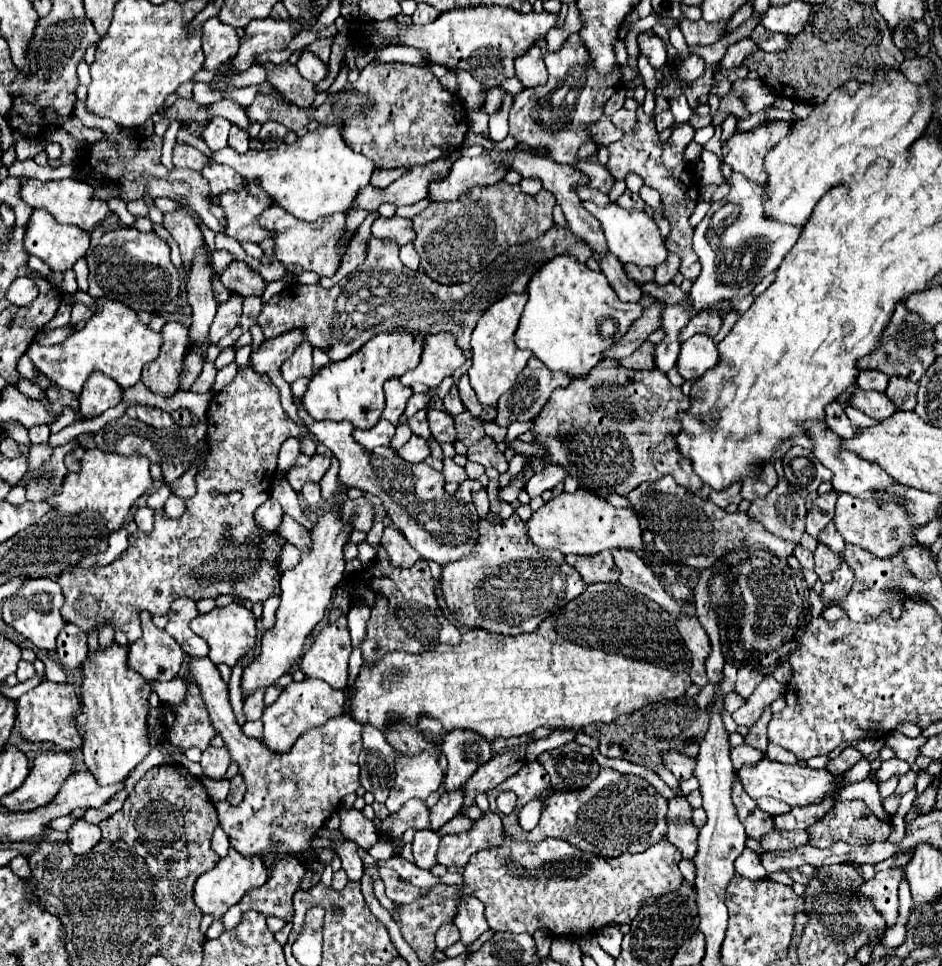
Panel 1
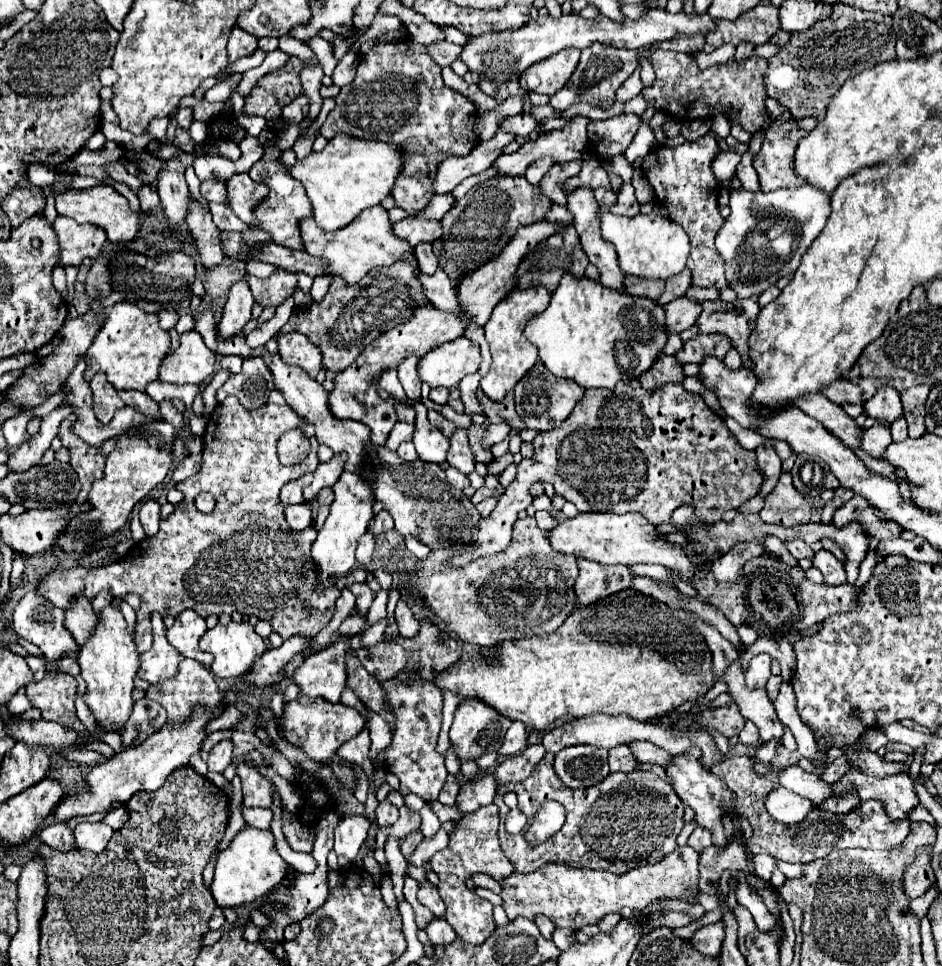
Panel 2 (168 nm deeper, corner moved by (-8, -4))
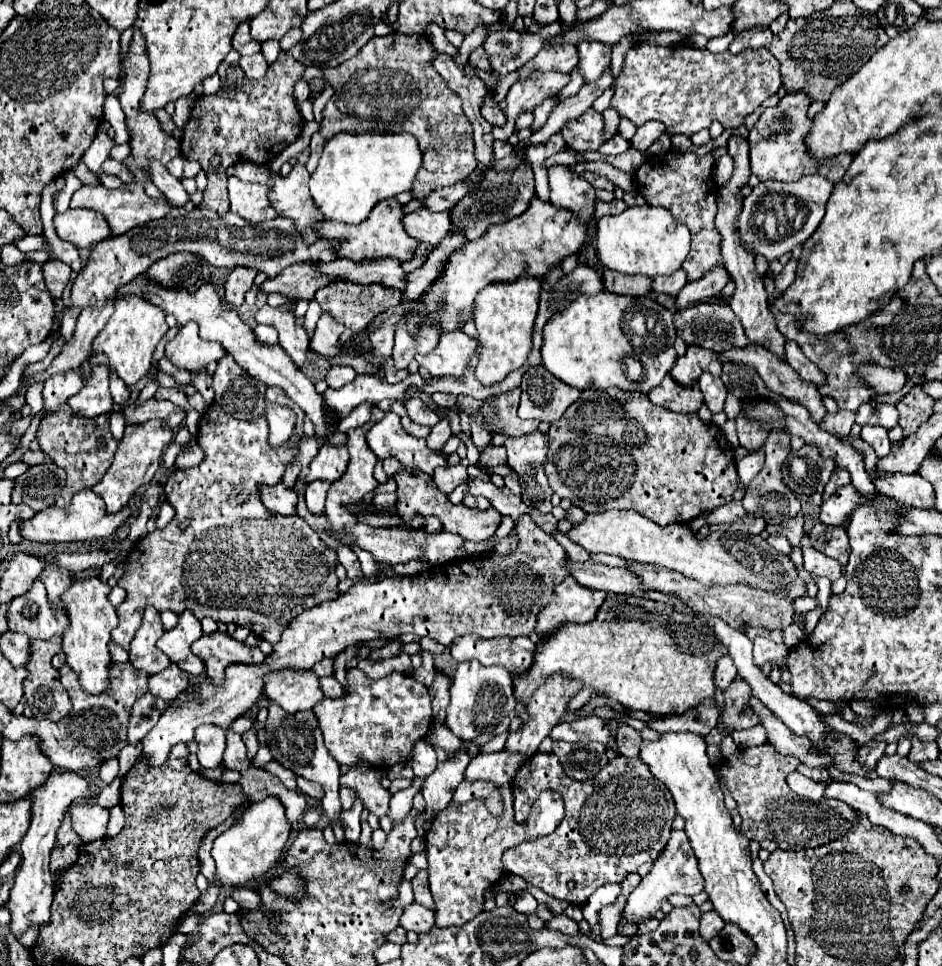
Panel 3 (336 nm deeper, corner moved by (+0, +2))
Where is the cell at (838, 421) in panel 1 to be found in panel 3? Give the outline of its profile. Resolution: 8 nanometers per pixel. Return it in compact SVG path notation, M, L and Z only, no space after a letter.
M864 426L862 428L862 440L868 442L878 458L884 458L890 454L892 450L892 442L888 438L888 430L884 430L882 426Z

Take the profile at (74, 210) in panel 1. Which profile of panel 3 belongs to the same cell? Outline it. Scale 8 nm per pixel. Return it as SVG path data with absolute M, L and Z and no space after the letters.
M132 182L132 184L120 186L116 190L108 190L102 184L98 184L98 186L82 186L72 196L70 208L88 208L88 210L104 214L104 218L108 220L108 224L112 228L112 234L120 236L120 234L124 234L124 232L128 232L128 230L132 230L136 226L142 226L142 224L146 224L150 220L164 218L170 212L172 204L168 200L152 200L152 198L148 198L142 184Z

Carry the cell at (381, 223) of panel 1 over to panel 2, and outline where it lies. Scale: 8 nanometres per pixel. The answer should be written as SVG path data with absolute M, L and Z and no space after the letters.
M408 216L400 222L396 222L392 226L392 232L396 236L400 236L402 240L408 240L408 244L412 244L412 248L420 242L434 242L436 238L442 236L440 222L420 220L420 218L414 218L414 216Z

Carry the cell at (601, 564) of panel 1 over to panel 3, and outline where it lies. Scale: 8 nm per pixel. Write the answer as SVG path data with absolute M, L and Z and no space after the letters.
M566 576L566 580L554 588L552 602L540 610L534 632L538 638L544 638L544 634L552 634L552 630L558 630L568 622L592 622L604 598L604 592L588 590L580 586L572 576Z

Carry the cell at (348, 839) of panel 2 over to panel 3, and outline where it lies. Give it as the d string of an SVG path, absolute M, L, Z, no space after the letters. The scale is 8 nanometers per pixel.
M274 702L268 706L268 718L264 722L264 732L266 732L266 744L270 748L270 754L276 762L280 762L284 768L290 768L294 774L318 782L324 788L324 798L322 798L322 810L324 816L334 824L338 822L338 816L342 812L340 800L338 800L338 788L340 788L340 766L338 762L328 754L324 746L324 736L320 734L320 726L316 722L316 714L312 710L300 710L296 714L284 712L280 706Z

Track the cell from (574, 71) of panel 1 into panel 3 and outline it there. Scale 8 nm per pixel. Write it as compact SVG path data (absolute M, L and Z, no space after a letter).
M580 42L580 72L586 82L594 82L610 66L610 46L602 42Z

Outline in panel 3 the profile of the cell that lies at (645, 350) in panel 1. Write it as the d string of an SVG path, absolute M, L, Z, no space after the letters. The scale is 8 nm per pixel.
M666 376L662 380L660 386L652 388L648 398L658 404L658 406L664 406L668 410L674 410L674 412L680 412L680 414L692 414L692 412L698 412L700 406L704 404L704 396L700 392L700 388L694 384L690 388L684 388L676 382L672 382L670 376Z

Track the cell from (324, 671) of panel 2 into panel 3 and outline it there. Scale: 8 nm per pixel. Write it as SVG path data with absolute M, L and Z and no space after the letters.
M310 670L268 672L264 676L264 696L282 706L288 714L310 710L324 698L318 686L318 676Z

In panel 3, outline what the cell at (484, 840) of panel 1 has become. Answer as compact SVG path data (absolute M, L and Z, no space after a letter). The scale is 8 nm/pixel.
M510 786L500 788L504 796L504 816L492 818L480 800L472 800L456 806L450 802L442 812L432 818L432 826L426 832L426 852L428 852L428 880L430 892L436 902L436 926L462 926L484 910L484 892L493 886L502 874L502 854L504 850L520 844L522 840L546 836L564 818L562 796L554 790L544 790L536 802L536 810L530 814L526 824L514 822L512 810L512 790Z

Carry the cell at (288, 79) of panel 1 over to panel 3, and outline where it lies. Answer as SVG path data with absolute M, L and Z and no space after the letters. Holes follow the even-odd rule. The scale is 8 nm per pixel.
M280 52L278 60L268 68L264 78L248 80L240 66L234 64L226 70L226 80L230 86L222 84L216 94L202 94L200 98L196 98L192 114L184 126L180 154L186 160L200 162L202 170L208 176L208 188L204 190L204 198L198 208L226 214L226 168L242 160L252 164L268 164L278 156L278 152L298 140L298 134L304 128L304 118L294 98L294 84L302 78L302 74L304 66L286 52ZM216 152L222 156L220 170L214 170L210 166L210 158Z

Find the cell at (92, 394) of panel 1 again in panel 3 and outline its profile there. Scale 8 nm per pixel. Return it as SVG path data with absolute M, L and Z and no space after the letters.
M94 366L86 386L74 394L68 404L72 406L74 414L96 418L98 414L108 414L112 410L112 398L108 390L108 368Z

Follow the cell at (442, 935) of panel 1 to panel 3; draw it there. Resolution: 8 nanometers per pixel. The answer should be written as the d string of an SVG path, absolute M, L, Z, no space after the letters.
M412 902L410 906L404 908L398 926L402 926L404 930L412 930L416 934L422 934L434 926L434 912Z

